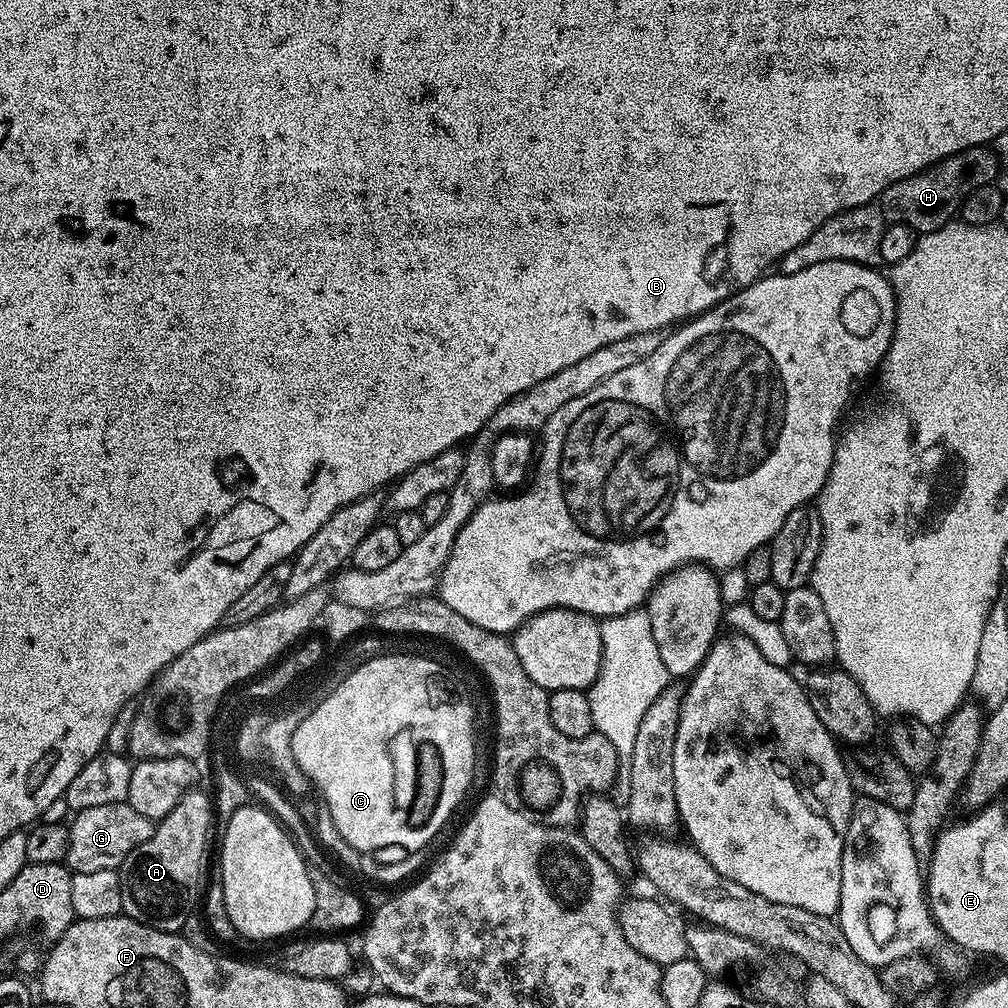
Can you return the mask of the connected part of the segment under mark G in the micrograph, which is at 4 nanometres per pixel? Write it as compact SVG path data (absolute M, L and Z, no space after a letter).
M127 802L122 804L107 804L106 806L90 806L90 810L82 810L71 817L68 829L68 854L66 864L73 873L97 872L98 870L119 869L120 863L146 838L150 838L153 821L142 818L138 810L134 810Z

